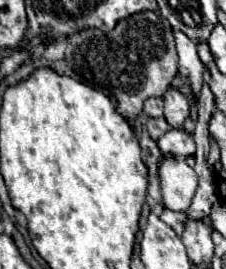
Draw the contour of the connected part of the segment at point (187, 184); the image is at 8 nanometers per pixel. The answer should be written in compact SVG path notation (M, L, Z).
M162 156L158 164L158 176L164 206L176 212L186 212L198 188L198 176L194 168L188 166L184 158Z

